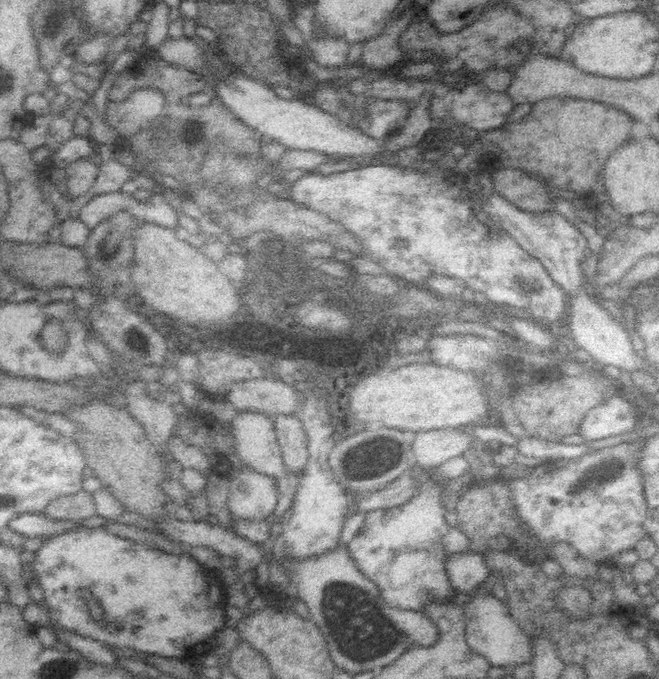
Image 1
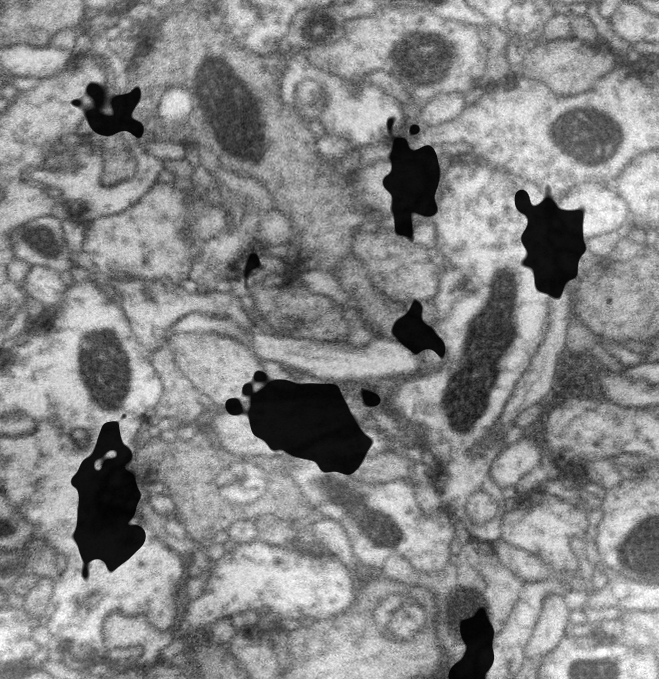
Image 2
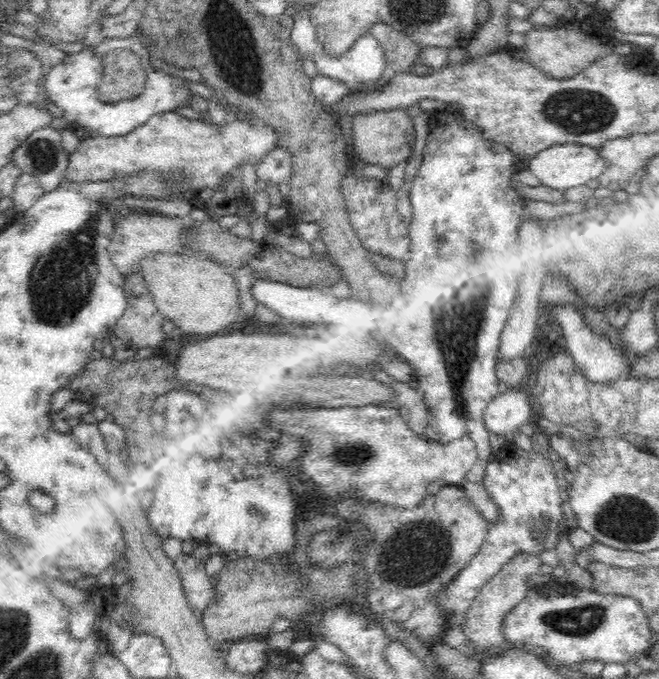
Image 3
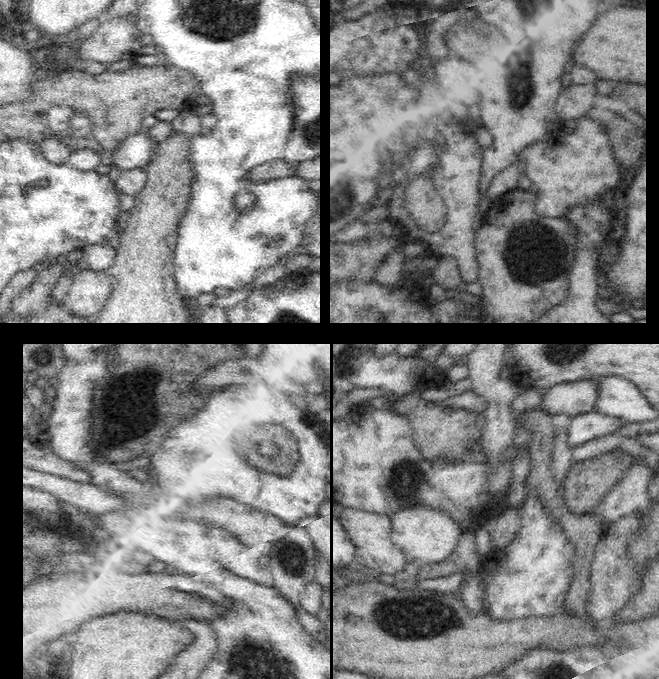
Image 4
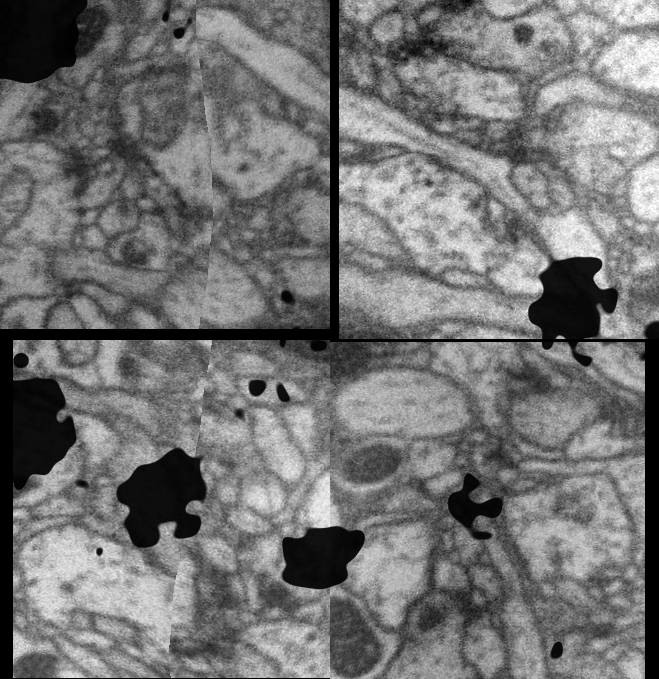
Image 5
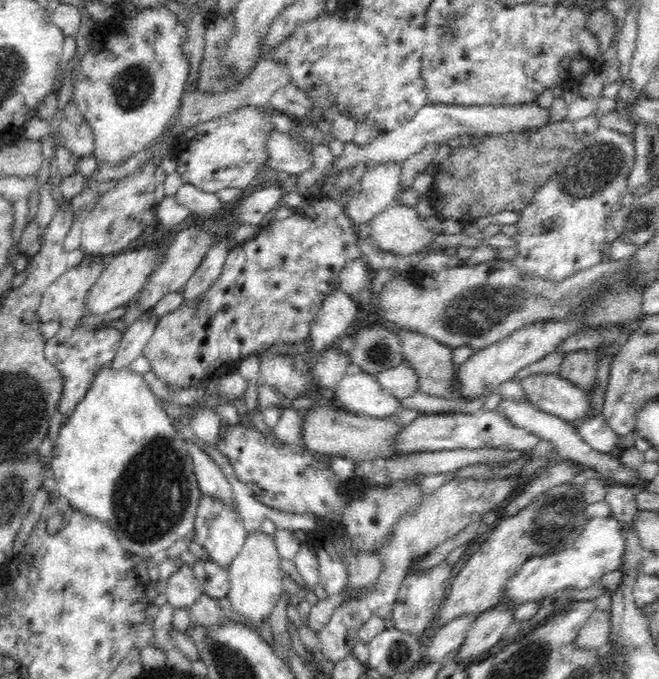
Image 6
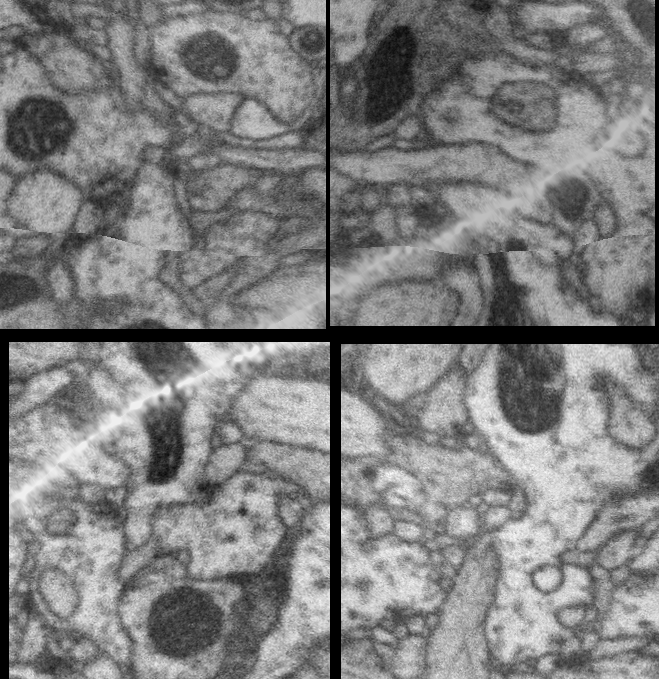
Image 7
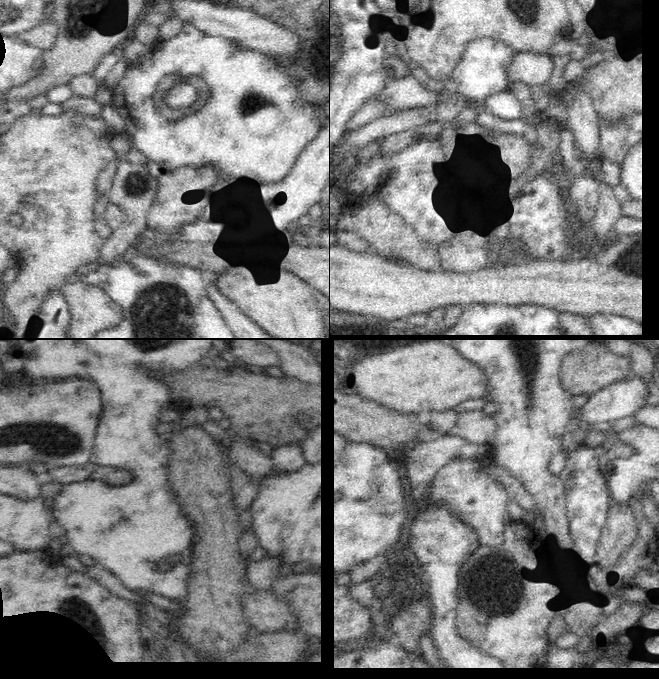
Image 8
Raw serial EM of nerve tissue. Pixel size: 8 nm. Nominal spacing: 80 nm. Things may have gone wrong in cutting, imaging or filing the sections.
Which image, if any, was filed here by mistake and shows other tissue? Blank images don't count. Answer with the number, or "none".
6

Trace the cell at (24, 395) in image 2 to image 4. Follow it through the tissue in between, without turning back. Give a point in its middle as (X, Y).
(212, 14)

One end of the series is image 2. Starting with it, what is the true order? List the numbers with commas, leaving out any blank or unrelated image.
2, 3, 7, 4, 8, 5, 1

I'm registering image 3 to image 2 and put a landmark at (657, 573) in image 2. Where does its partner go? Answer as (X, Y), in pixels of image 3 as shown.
(629, 542)

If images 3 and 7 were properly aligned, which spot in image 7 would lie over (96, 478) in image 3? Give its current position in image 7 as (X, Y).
(491, 555)

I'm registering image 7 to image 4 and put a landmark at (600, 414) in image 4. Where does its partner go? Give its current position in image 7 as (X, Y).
(224, 131)

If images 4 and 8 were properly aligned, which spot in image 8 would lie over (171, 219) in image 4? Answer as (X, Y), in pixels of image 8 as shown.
(194, 524)

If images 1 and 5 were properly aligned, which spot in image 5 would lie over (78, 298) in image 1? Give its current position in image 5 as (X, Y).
(93, 295)

